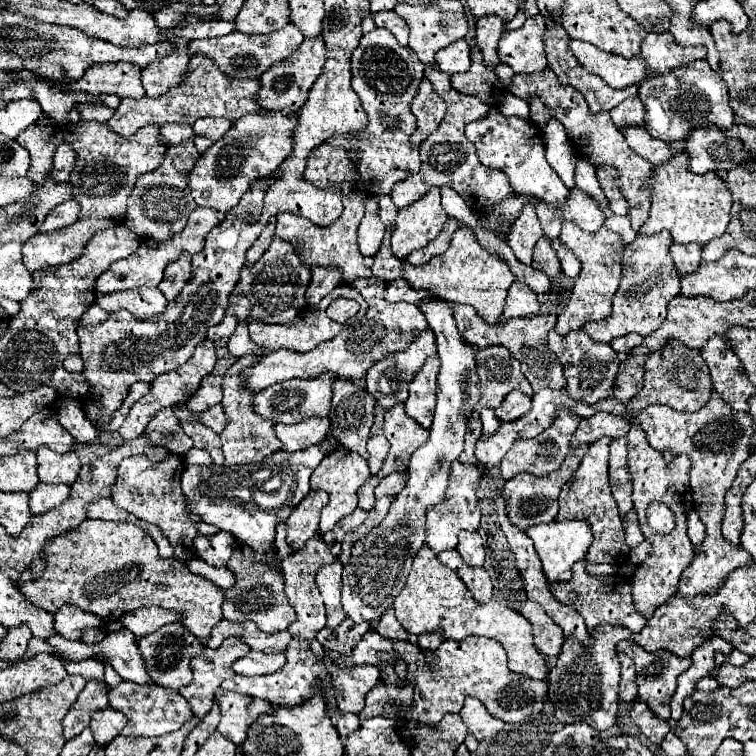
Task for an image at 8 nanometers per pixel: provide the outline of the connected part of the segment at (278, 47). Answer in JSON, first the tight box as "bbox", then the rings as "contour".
{"bbox":[188,24,304,78],"contour":[[[286,24],[286,28],[266,34],[266,36],[250,36],[244,32],[232,32],[220,38],[192,40],[188,44],[188,54],[194,56],[202,52],[204,56],[212,58],[222,68],[222,72],[226,72],[230,78],[260,78],[262,72],[266,72],[272,64],[286,60],[302,44],[302,40],[304,40],[302,32],[294,28],[294,24]]]}

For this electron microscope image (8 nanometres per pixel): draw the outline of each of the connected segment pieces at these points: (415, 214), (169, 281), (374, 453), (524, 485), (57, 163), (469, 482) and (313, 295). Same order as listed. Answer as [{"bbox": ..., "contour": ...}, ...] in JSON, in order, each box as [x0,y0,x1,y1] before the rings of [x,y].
[{"bbox":[392,188,448,260],"contour":[[[432,188],[418,202],[398,210],[396,228],[392,232],[392,252],[404,260],[412,250],[418,250],[430,240],[436,240],[448,220],[440,204],[440,188]]]},{"bbox":[158,254,192,302],"contour":[[[182,254],[176,262],[166,266],[164,280],[158,284],[158,288],[162,290],[166,300],[172,302],[182,292],[186,280],[190,280],[190,276],[192,276],[192,256]]]},{"bbox":[368,436,388,474],"contour":[[[374,436],[368,440],[368,466],[370,466],[370,472],[376,474],[382,466],[382,460],[386,458],[388,454],[388,440],[384,436]]]},{"bbox":[502,444,588,530],"contour":[[[588,444],[572,448],[568,452],[564,464],[556,472],[552,472],[552,474],[548,474],[544,478],[538,478],[534,474],[518,474],[518,476],[506,480],[502,492],[508,498],[508,518],[512,520],[514,526],[526,530],[532,524],[544,524],[544,522],[552,522],[554,520],[554,516],[558,512],[558,494],[560,494],[560,488],[566,484],[566,480],[572,478],[574,470],[578,468],[578,464],[580,464],[582,456],[586,454],[586,450],[588,450]]]},{"bbox":[52,142,76,182],"contour":[[[62,142],[62,146],[58,146],[56,154],[54,154],[54,170],[52,170],[54,180],[68,182],[68,176],[70,176],[74,164],[76,164],[74,148],[70,148],[70,144]]]},{"bbox":[426,462,480,554],"contour":[[[454,462],[454,466],[450,468],[450,480],[448,480],[448,488],[446,488],[446,496],[442,500],[442,504],[436,504],[434,508],[430,508],[430,512],[426,512],[426,544],[438,554],[442,550],[454,550],[458,544],[458,534],[462,530],[476,530],[480,524],[480,508],[478,508],[478,500],[476,500],[476,488],[480,484],[480,474],[478,472],[468,472],[468,464],[462,462]]]},{"bbox":[306,268,342,306],"contour":[[[312,268],[312,280],[306,292],[308,304],[316,306],[326,294],[330,294],[342,282],[342,272],[338,272],[338,268]]]}]

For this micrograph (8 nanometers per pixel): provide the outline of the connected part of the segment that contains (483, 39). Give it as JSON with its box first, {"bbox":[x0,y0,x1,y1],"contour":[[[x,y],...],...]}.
{"bbox":[476,16,506,68],"contour":[[[482,16],[476,20],[476,44],[482,48],[484,64],[488,68],[496,68],[498,60],[498,40],[506,30],[506,20],[500,16]]]}

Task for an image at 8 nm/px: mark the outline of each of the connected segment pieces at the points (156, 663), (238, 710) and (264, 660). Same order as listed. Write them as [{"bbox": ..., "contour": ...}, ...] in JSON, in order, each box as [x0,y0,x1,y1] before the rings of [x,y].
[{"bbox":[138,622,204,690],"contour":[[[172,622],[172,624],[158,628],[156,632],[148,634],[148,636],[138,638],[138,648],[140,648],[140,654],[144,658],[144,666],[152,678],[152,682],[158,686],[164,686],[164,688],[180,690],[182,686],[190,684],[190,680],[192,680],[190,660],[194,656],[202,654],[204,644],[194,634],[186,632],[186,628],[182,628],[180,622]]]},{"bbox":[216,692,270,746],"contour":[[[216,692],[216,702],[220,706],[220,724],[218,732],[226,736],[230,742],[240,746],[246,740],[248,726],[260,716],[270,712],[270,704],[260,698],[242,696],[236,692]]]},{"bbox":[232,652,286,676],"contour":[[[248,652],[244,658],[238,658],[232,664],[232,670],[242,676],[262,676],[262,674],[274,674],[280,670],[286,662],[284,654],[264,654],[264,652]]]}]

